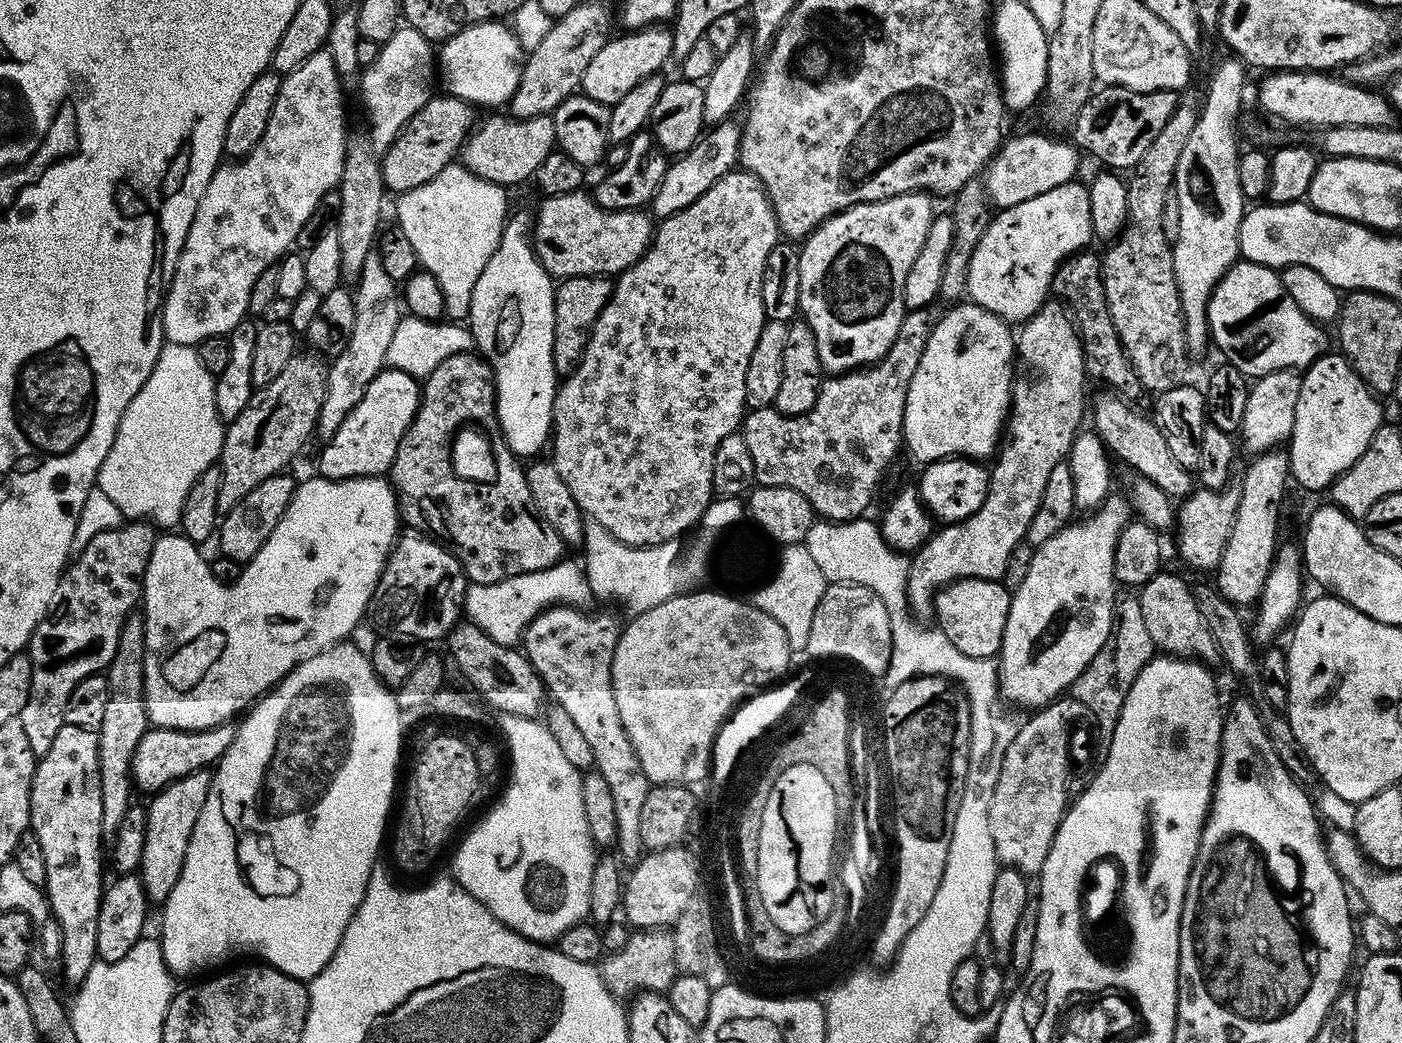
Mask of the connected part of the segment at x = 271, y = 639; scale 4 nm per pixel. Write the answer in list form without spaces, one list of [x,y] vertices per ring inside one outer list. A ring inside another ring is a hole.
[[[363,476],[353,480],[315,479],[301,479],[297,483],[296,493],[292,496],[290,506],[286,506],[286,514],[282,514],[278,526],[274,526],[274,534],[270,534],[270,538],[266,538],[262,550],[258,550],[258,554],[254,554],[254,558],[241,567],[240,577],[233,584],[218,582],[218,578],[214,578],[212,573],[211,563],[200,557],[201,549],[184,535],[164,534],[157,539],[150,554],[150,562],[142,577],[142,608],[144,604],[142,615],[146,634],[144,705],[149,725],[158,728],[177,728],[187,732],[201,732],[219,724],[227,724],[233,718],[239,717],[249,706],[255,704],[261,696],[279,684],[292,669],[298,667],[302,662],[314,658],[322,650],[331,648],[334,644],[347,641],[351,637],[348,635],[359,626],[360,619],[365,619],[368,603],[372,601],[372,595],[378,586],[378,578],[384,569],[384,563],[387,562],[388,555],[392,552],[392,545],[396,543],[398,533],[402,528],[400,509],[396,502],[396,490],[382,476]]]

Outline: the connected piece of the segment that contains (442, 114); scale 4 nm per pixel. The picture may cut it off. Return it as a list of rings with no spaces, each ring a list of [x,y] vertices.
[[[449,94],[429,95],[426,106],[402,126],[398,138],[382,156],[384,187],[389,193],[409,192],[430,182],[443,168],[461,155],[464,143],[477,127],[477,109],[460,97]]]

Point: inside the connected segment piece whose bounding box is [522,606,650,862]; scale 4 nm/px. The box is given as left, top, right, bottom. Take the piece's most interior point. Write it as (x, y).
(572, 649)

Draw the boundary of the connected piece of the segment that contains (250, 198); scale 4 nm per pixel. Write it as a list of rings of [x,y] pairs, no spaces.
[[[327,50],[310,54],[310,58],[306,58],[306,62],[302,62],[302,66],[298,66],[298,70],[287,73],[281,79],[278,102],[274,102],[270,122],[266,122],[266,134],[262,134],[262,138],[258,138],[258,146],[254,146],[254,150],[250,150],[246,156],[221,163],[210,178],[210,182],[206,186],[206,194],[202,194],[202,202],[198,202],[198,210],[194,210],[194,222],[190,222],[186,242],[182,246],[180,255],[175,259],[176,268],[171,272],[166,284],[162,311],[164,313],[164,339],[167,343],[195,346],[201,340],[211,336],[227,336],[234,326],[238,326],[238,322],[249,315],[248,303],[250,302],[250,290],[254,290],[254,282],[258,282],[258,278],[266,269],[273,267],[277,261],[288,255],[296,243],[298,230],[302,230],[302,226],[306,226],[306,218],[310,218],[310,214],[314,214],[318,202],[322,202],[324,195],[339,185],[350,143],[348,124],[344,121],[344,92],[340,89],[340,84],[342,84],[342,77],[336,73],[332,55]]]

